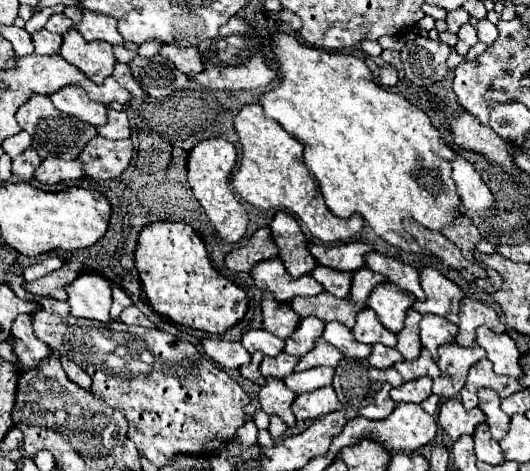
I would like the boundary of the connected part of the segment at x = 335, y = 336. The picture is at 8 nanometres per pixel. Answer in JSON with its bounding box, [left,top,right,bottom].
[323,322,371,360]

